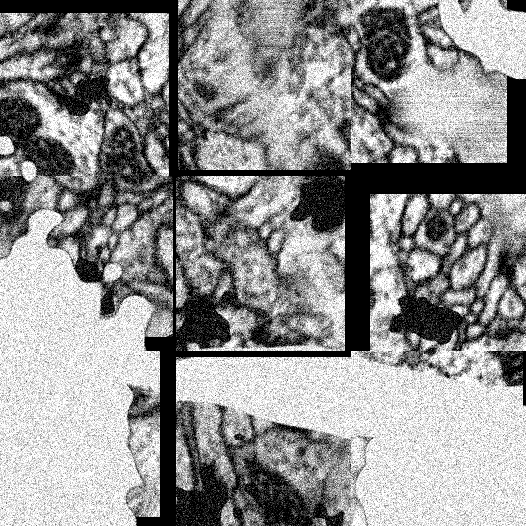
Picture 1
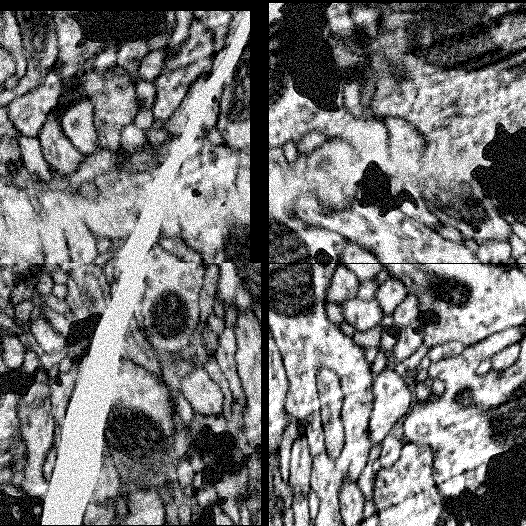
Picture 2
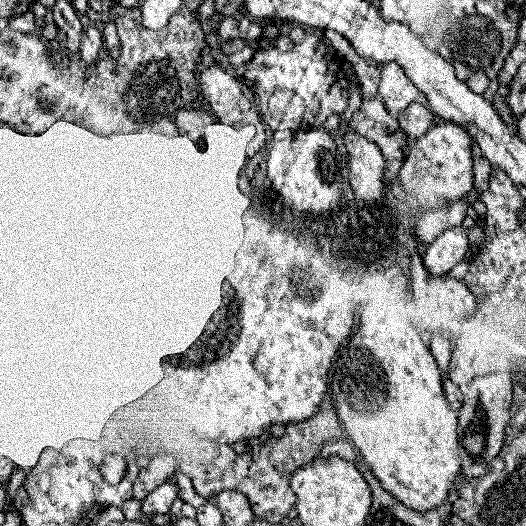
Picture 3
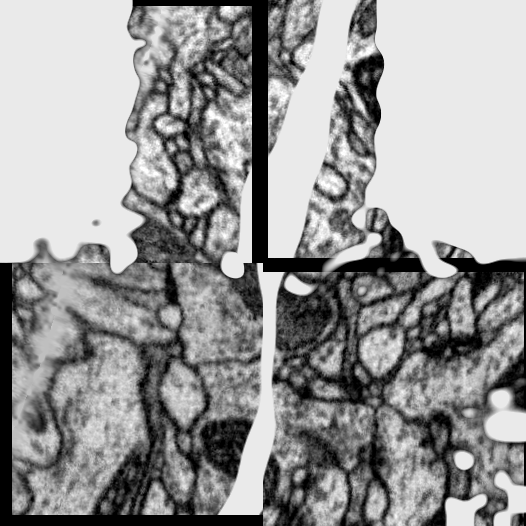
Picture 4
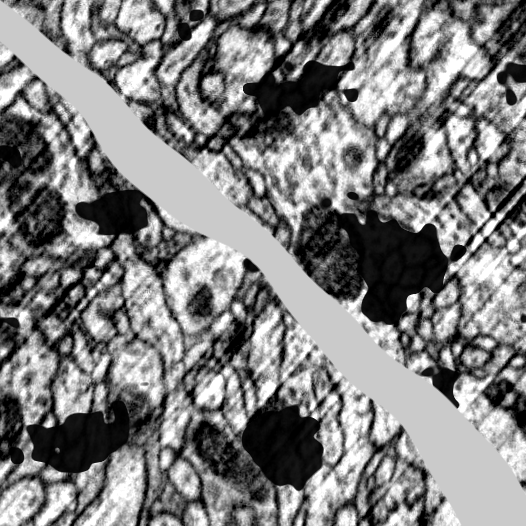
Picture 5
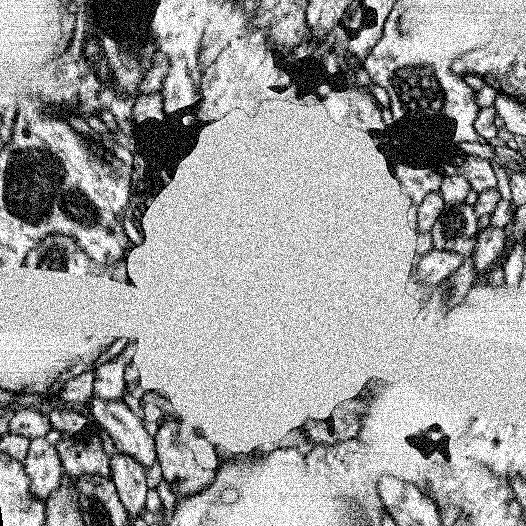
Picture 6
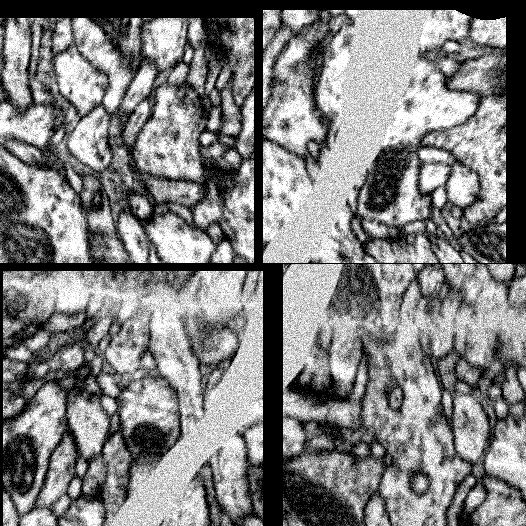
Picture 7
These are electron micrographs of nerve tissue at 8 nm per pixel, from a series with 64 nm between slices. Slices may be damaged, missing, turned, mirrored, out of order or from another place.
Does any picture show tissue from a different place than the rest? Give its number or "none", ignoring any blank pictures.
3

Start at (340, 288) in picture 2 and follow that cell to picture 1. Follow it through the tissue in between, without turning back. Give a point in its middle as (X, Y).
(415, 213)

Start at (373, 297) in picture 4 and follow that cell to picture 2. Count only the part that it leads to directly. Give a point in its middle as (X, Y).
(364, 315)

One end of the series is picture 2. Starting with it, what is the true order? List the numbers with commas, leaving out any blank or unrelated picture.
2, 5, 7, 1, 6, 4

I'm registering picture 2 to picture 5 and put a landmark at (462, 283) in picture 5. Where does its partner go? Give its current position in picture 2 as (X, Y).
(429, 289)

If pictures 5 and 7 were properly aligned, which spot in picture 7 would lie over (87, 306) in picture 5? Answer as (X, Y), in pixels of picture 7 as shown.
(108, 343)

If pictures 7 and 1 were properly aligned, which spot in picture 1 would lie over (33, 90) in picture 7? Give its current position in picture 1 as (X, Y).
(64, 30)

